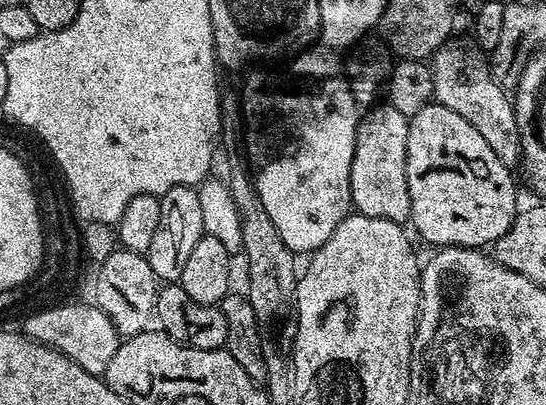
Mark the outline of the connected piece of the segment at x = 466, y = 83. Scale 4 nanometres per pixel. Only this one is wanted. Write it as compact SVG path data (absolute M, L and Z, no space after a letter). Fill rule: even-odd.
M455 42L444 43L430 60L434 102L445 105L445 109L453 109L453 113L461 113L461 117L465 117L465 121L485 137L489 149L497 153L505 166L518 168L523 150L512 96L491 76L490 62L478 46L466 47Z

